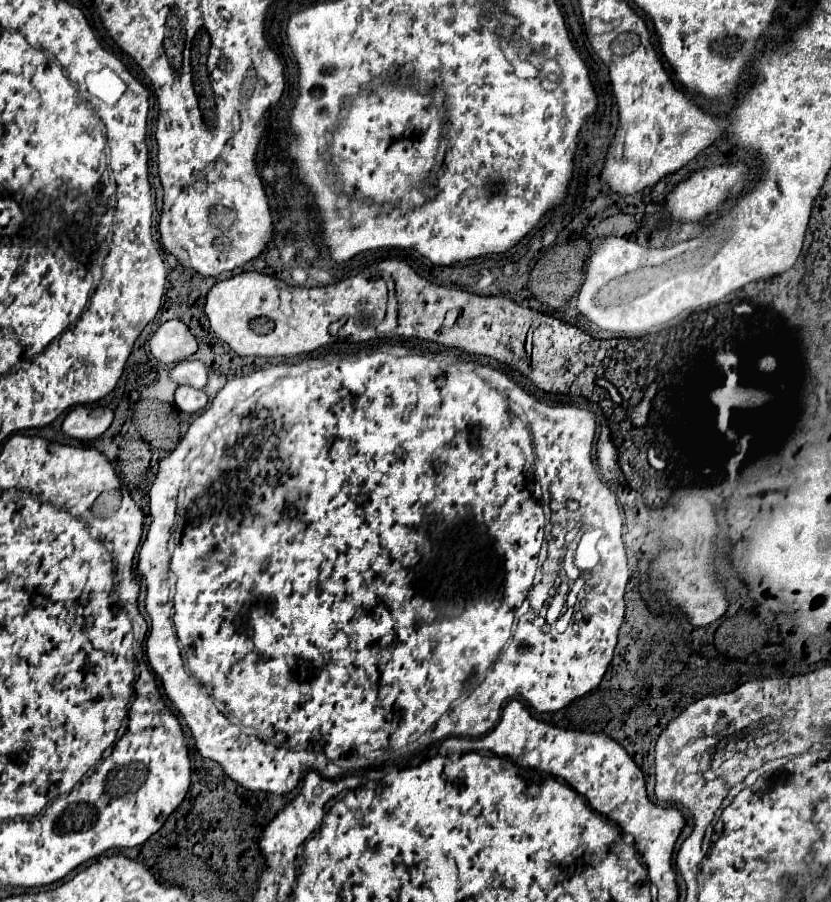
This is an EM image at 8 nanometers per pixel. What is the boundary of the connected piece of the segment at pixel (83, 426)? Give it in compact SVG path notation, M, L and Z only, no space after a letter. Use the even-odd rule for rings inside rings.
M76 406L64 420L62 430L78 440L98 438L108 430L114 420L114 412L102 406Z

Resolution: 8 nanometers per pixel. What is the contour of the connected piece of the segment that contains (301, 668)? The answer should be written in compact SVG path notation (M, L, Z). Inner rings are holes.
M337 339L337 340L336 340L336 341L335 341L335 342L333 342L333 343L331 343L331 344L334 344L334 343L337 343L337 347L338 347L338 348L339 348L339 349L337 349L337 350L335 350L335 349L334 349L334 352L332 352L332 353L329 353L329 354L327 354L327 356L325 356L325 357L323 357L323 358L310 358L310 357L309 357L309 358L306 358L306 359L304 359L304 360L303 360L303 361L301 361L301 362L299 362L299 363L292 363L292 364L291 364L291 363L290 363L290 362L287 362L287 359L289 359L289 358L286 358L286 357L277 357L277 358L275 358L275 360L274 360L274 363L271 363L271 361L270 361L270 358L268 358L268 359L262 359L262 357L255 357L255 358L254 358L254 357L239 357L239 356L236 356L236 355L234 355L234 357L233 357L233 358L232 358L232 362L240 362L240 372L238 372L238 374L236 374L236 376L234 376L234 378L232 378L232 379L231 379L231 380L229 380L229 381L228 381L228 384L226 384L226 386L224 386L224 388L222 388L222 390L220 390L220 392L218 392L218 394L216 394L216 398L214 398L214 400L212 400L212 404L210 404L210 406L208 406L208 408L206 408L206 410L204 410L204 412L202 412L202 416L198 416L198 418L196 418L196 420L194 420L194 422L192 422L192 424L190 424L190 428L188 428L188 432L186 432L186 436L190 436L190 444L194 444L194 448L192 448L192 446L188 446L188 442L182 442L182 440L180 440L180 444L178 444L178 448L176 448L176 450L174 450L174 452L170 452L170 454L168 454L168 456L166 456L166 458L164 458L164 460L162 460L162 462L160 462L160 468L158 468L158 474L156 474L156 480L154 480L154 484L152 484L152 488L150 488L150 514L152 514L152 518L154 518L154 520L152 520L152 526L150 526L150 530L148 530L148 536L146 536L146 540L144 540L144 544L142 544L142 548L140 548L140 554L138 554L138 574L140 574L140 576L142 576L142 578L144 578L144 580L146 580L146 610L148 610L148 614L150 614L150 634L148 634L148 640L146 640L146 656L148 656L148 662L150 662L150 666L152 666L152 670L154 670L154 674L156 674L156 676L158 676L158 678L160 678L160 682L162 682L162 686L164 686L164 692L166 692L166 696L168 696L168 698L170 698L170 702L172 702L172 706L174 706L174 708L176 708L176 710L178 710L178 712L180 712L180 716L182 716L182 718L184 718L184 722L186 722L186 724L188 724L188 728L190 728L190 730L192 730L192 734L194 734L194 738L196 738L196 746L198 746L198 750L200 750L200 754L202 754L202 756L204 756L204 758L208 758L208 760L214 760L214 762L218 762L218 764L220 764L220 766L222 766L222 768L224 768L224 772L226 772L226 774L228 774L228 776L230 776L230 778L232 778L232 780L234 780L234 782L238 782L238 784L240 784L240 786L244 786L244 788L246 788L246 790L262 790L262 792L274 792L274 794L288 794L288 792L290 792L290 790L294 790L294 788L296 788L296 784L298 784L298 782L300 782L300 778L302 778L302 776L304 776L304 774L306 774L306 772L308 772L308 770L318 770L318 772L320 772L320 774L322 774L322 776L326 776L326 778L338 778L338 776L342 776L342 774L344 774L344 770L342 770L342 768L340 768L340 766L336 766L336 764L334 764L334 762L330 762L330 760L338 760L338 758L346 758L346 756L352 756L352 754L356 754L356 756L364 756L364 758L378 758L378 756L382 756L382 754L384 754L384 752L388 752L388 750L394 750L394 748L400 748L400 746L406 746L406 744L410 744L410 742L414 742L414 740L416 740L416 738L418 738L418 736L420 736L420 734L424 734L424 732L426 732L426 730L428 730L428 728L430 728L430 726L434 726L434 722L436 722L436 720L438 720L438 722L436 722L436 740L442 740L442 738L446 738L446 736L482 736L482 734L486 734L486 732L490 732L490 730L492 730L492 728L494 728L494 726L496 726L496 724L498 724L498 720L500 720L500 708L502 708L502 706L504 706L504 704L506 704L506 702L508 702L508 700L514 700L514 698L516 698L516 700L520 700L520 702L524 702L524 704L526 704L526 706L530 706L530 708L534 708L534 710L536 710L536 712L558 712L558 710L562 710L562 708L564 708L564 706L568 706L568 704L570 704L570 702L572 702L572 700L576 700L576 698L582 698L582 696L584 696L584 694L588 694L588 692L590 692L590 690L594 690L594 688L596 688L596 686L598 686L598 684L600 684L600 680L602 680L602 676L604 676L604 672L606 672L606 670L608 670L608 666L610 666L610 662L612 662L612 654L614 654L614 648L616 648L616 642L618 642L618 630L620 630L620 624L622 624L622 618L624 618L624 590L626 590L626 584L628 584L628 562L626 562L626 552L624 552L624 544L622 544L622 514L620 514L620 510L618 510L618 501L617 501L617 496L616 496L616 494L615 494L615 492L614 492L614 491L612 491L612 490L611 490L611 489L610 489L610 487L609 487L609 486L608 486L608 485L607 485L607 484L606 484L606 483L605 483L605 482L602 482L602 480L600 480L600 474L599 474L599 472L596 472L596 466L594 466L594 462L592 462L592 440L594 440L594 432L596 432L596 424L594 424L594 414L592 414L592 412L591 412L591 411L590 411L590 410L588 410L588 409L587 409L587 408L580 408L580 407L578 407L578 406L574 406L574 405L569 405L569 404L557 404L557 405L549 405L549 404L548 404L548 403L547 403L547 402L544 402L544 401L539 401L539 402L538 402L538 399L536 399L536 398L535 398L535 397L534 397L534 396L533 396L533 395L531 395L531 394L529 394L529 393L528 393L528 392L526 392L526 391L525 391L525 390L524 390L524 389L523 389L523 388L521 388L521 387L520 387L520 386L519 386L519 385L518 385L518 384L516 384L516 383L515 383L515 382L514 382L514 381L512 381L512 380L511 380L511 379L509 379L509 378L508 378L508 377L507 377L507 376L506 376L506 375L504 375L504 374L502 374L502 373L500 373L500 371L498 371L498 370L496 370L496 369L493 369L493 368L492 368L492 367L489 367L489 366L486 366L486 365L480 365L480 364L477 364L477 363L474 363L474 362L465 362L465 361L460 361L460 360L458 360L458 359L456 359L456 358L454 358L454 357L451 357L451 356L447 356L447 364L446 364L446 357L445 357L445 356L444 356L444 355L443 355L443 354L441 354L441 353L437 353L437 354L436 354L436 355L433 355L433 356L432 356L432 355L428 355L428 354L425 354L425 355L424 355L424 354L419 354L419 353L418 353L418 352L416 352L416 351L415 351L415 350L414 350L414 349L411 349L411 348L409 348L409 347L406 347L406 346L403 346L403 345L399 345L399 346L391 346L391 345L390 345L390 346L389 346L389 345L387 345L387 346L384 346L384 348L382 348L382 349L379 349L379 348L376 348L376 347L370 347L370 346L369 346L369 342L367 342L367 345L366 345L366 342L354 342L354 343L358 343L358 344L359 344L359 345L360 345L360 351L357 351L357 347L356 347L356 350L355 350L355 349L352 349L352 347L351 347L351 350L350 350L350 349L349 349L349 342L348 342L348 350L347 350L347 351L345 351L345 349L346 349L346 348L345 348L345 347L346 347L346 346L345 346L345 341L347 341L347 340L342 340L342 341L341 341L341 339ZM260 434L278 434L278 442L276 442L276 452L274 452L274 450L272 450L272 452L270 452L270 446L268 446L268 448L260 448ZM586 516L588 516L588 526L592 526L592 528L602 528L602 530L604 530L604 556L602 556L602 558L600 558L600 562L598 562L598 564L596 564L596 566L594 566L594 568L592 568L592 572L590 572L590 574L592 574L592 576L590 576L590 578L588 578L588 580L586 580L586 584L584 584L584 588L582 588L582 590L580 590L580 594L578 594L578 602L576 602L576 606L574 606L574 614L572 614L572 620L570 620L570 624L568 624L568 630L567 630L567 628L566 628L566 630L564 630L564 631L566 631L566 632L564 632L564 634L560 634L560 633L563 633L563 632L556 632L556 630L554 630L554 628L552 628L552 630L550 630L550 634L544 634L544 632L542 632L542 630L540 630L540 628L536 628L536 626L534 626L534 624L532 624L532 616L528 616L528 618L530 618L530 620L526 620L526 622L530 622L530 624L528 624L528 626L530 626L530 628L526 628L526 630L524 630L524 628L520 628L520 630L516 630L516 632L514 632L514 636L512 636L512 622L514 622L514 612L516 612L516 608L518 608L518 606L520 606L520 604L522 604L522 602L524 602L524 598L526 598L526 594L528 594L528 590L530 590L530 588L532 588L532 578L534 578L534 572L536 572L536 564L538 564L538 552L540 552L540 546L542 546L542 542L543 542L543 541L545 541L545 540L546 540L546 541L547 541L547 543L548 543L548 545L549 545L549 549L548 549L548 550L549 550L549 554L550 554L550 553L551 553L551 555L552 555L552 554L553 554L553 552L554 552L554 554L555 554L555 558L556 558L556 559L561 559L561 558L563 558L563 557L564 557L564 554L565 554L565 551L563 551L563 547L564 547L564 545L565 545L565 542L566 542L566 540L565 540L565 536L566 536L566 534L567 534L567 532L572 532L572 531L573 531L573 529L574 529L574 528L578 528L578 526L582 526L582 524L584 524L584 522L586 522ZM180 523L182 523L182 532L180 532L180 540L178 540L178 542L176 542L176 550L174 550L174 548L175 548L175 542L174 542L174 538L173 538L173 535L172 535L172 534L173 534L173 531L175 531L175 530L176 530L176 528L177 528L177 525L179 525L179 524L180 524ZM452 524L464 524L464 528L472 528L472 530L448 530L448 528L452 528ZM462 694L467 694L467 697L468 697L468 698L464 698L464 700L462 700L462 702L454 702L454 700L456 700L456 698L460 698L460 696L462 696ZM298 744L310 744L310 746L318 746L318 750L322 750L322 752L324 752L324 754L326 754L326 756L328 756L328 758L330 758L330 760L328 760L328 758L326 758L326 756L324 756L324 754L310 754L310 752L294 752L294 750L286 750L286 746L290 746L290 748L294 748L294 746L298 746Z

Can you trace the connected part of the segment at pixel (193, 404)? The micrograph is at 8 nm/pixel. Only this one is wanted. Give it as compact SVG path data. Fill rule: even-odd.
M178 386L174 402L182 412L194 414L194 412L200 412L200 410L206 408L208 398L206 398L204 390L196 390L192 386Z

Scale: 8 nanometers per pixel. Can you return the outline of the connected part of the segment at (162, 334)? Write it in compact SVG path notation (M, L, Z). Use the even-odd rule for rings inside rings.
M180 320L164 322L154 336L148 340L150 352L158 362L174 364L190 358L198 350L198 342L188 330L188 326Z

